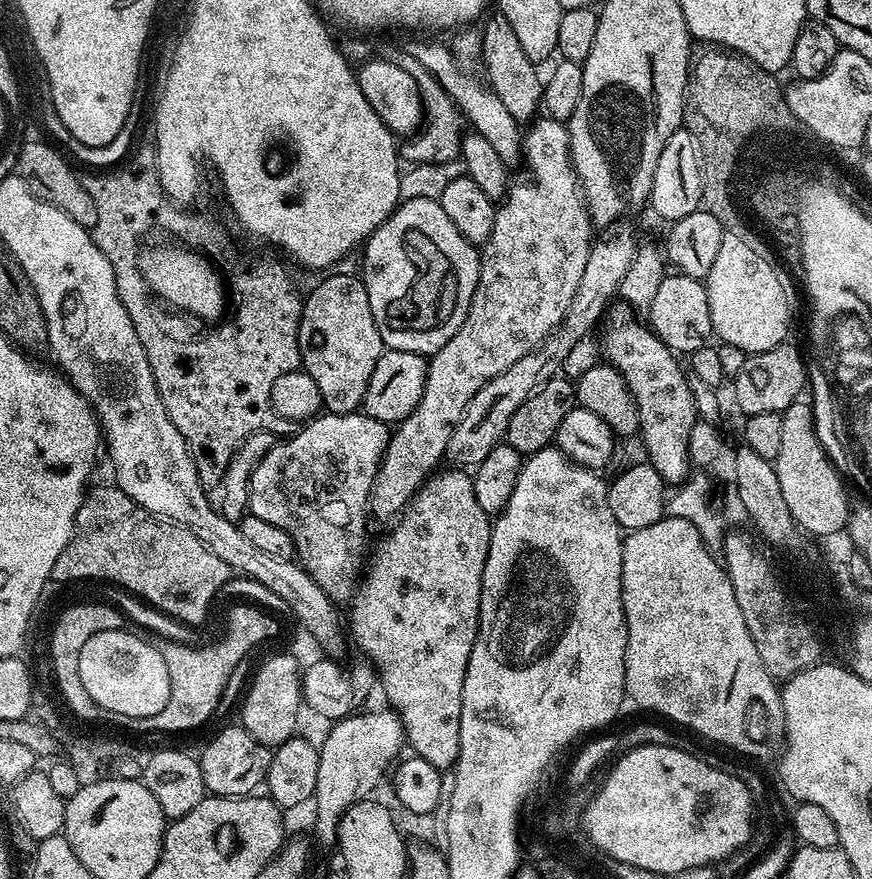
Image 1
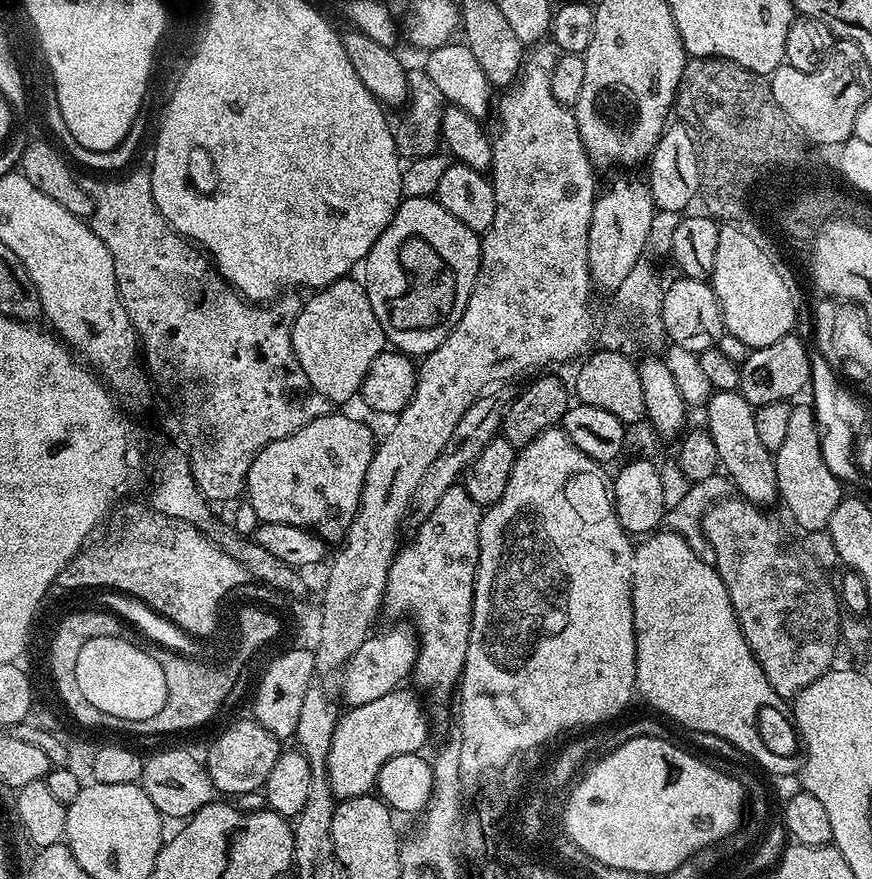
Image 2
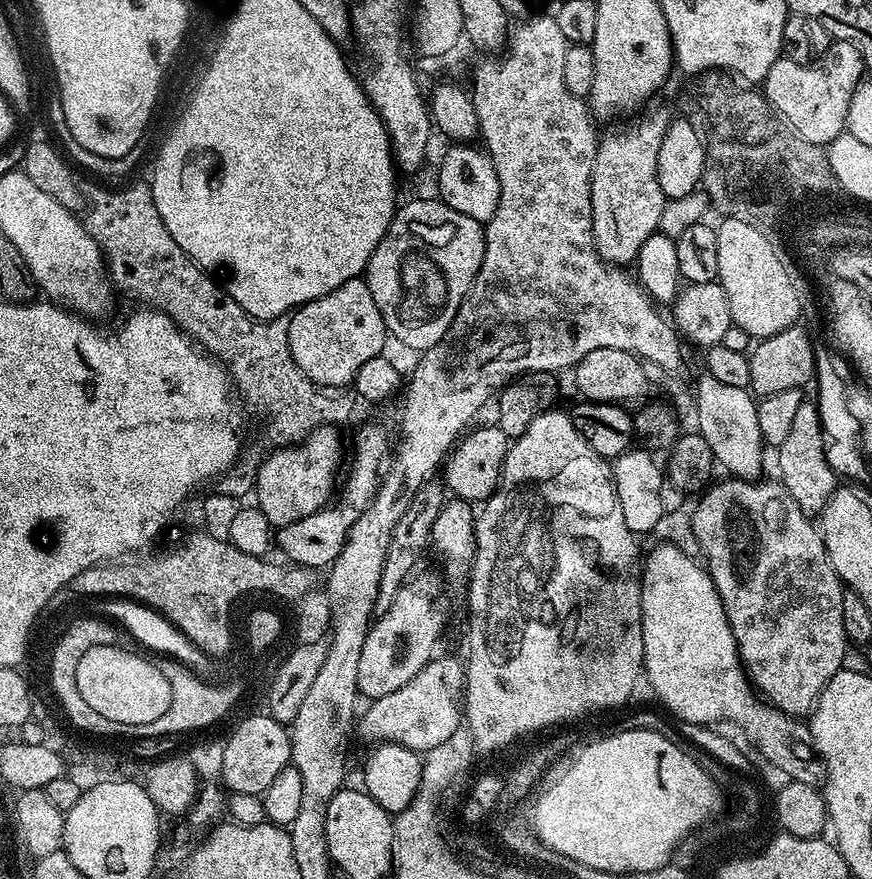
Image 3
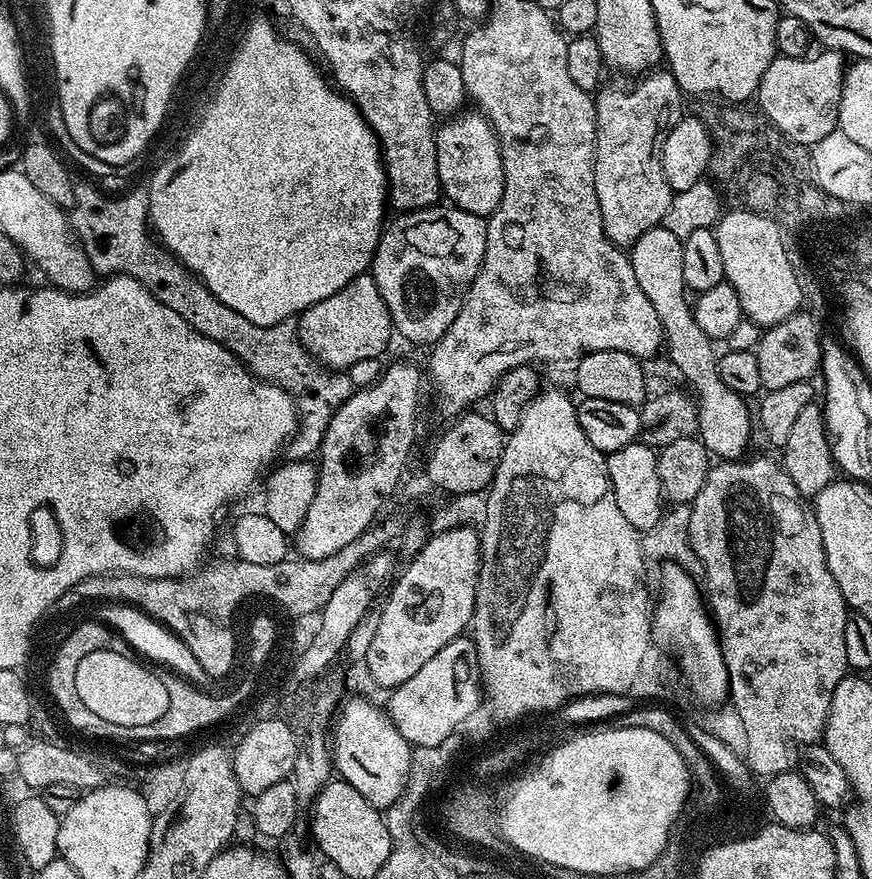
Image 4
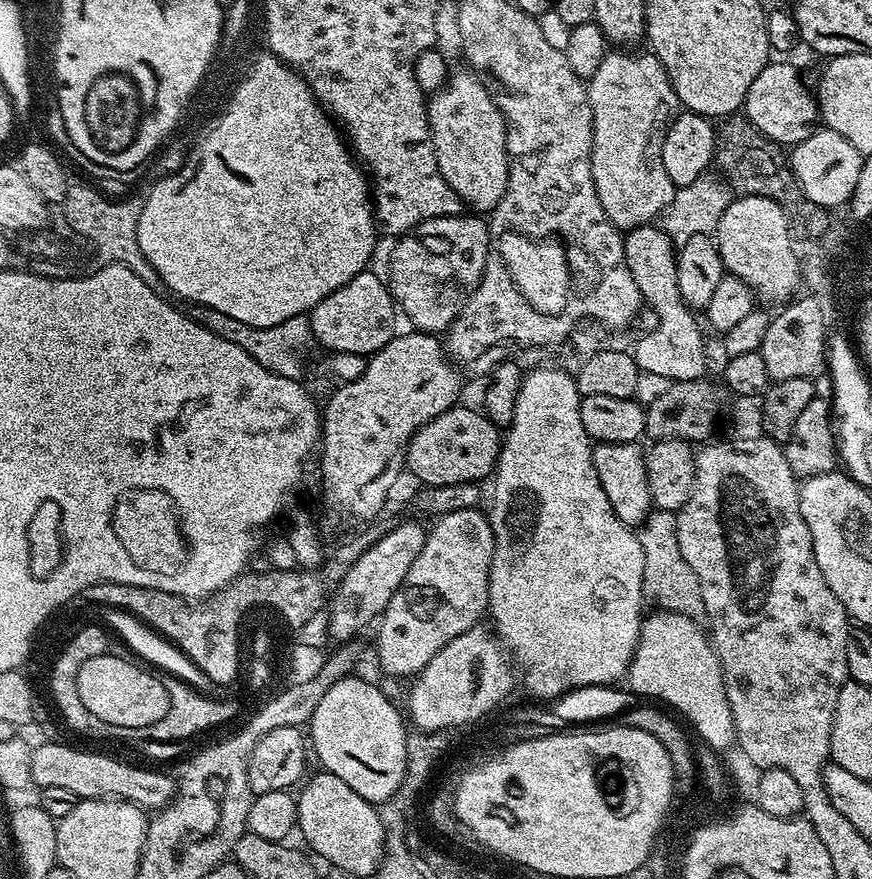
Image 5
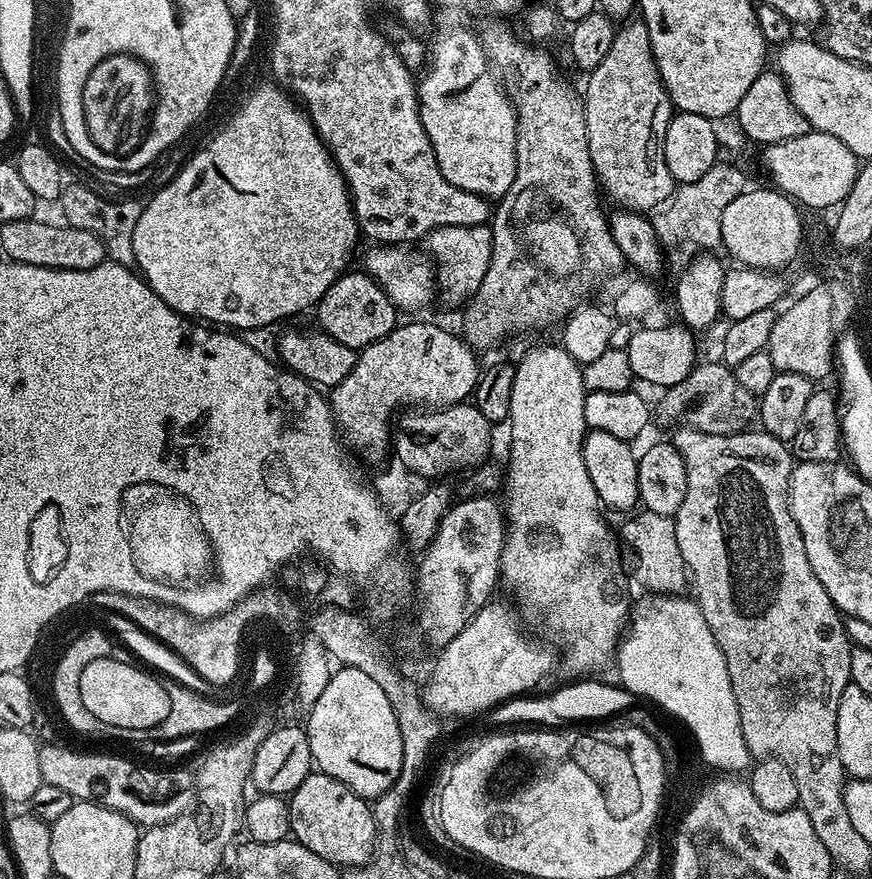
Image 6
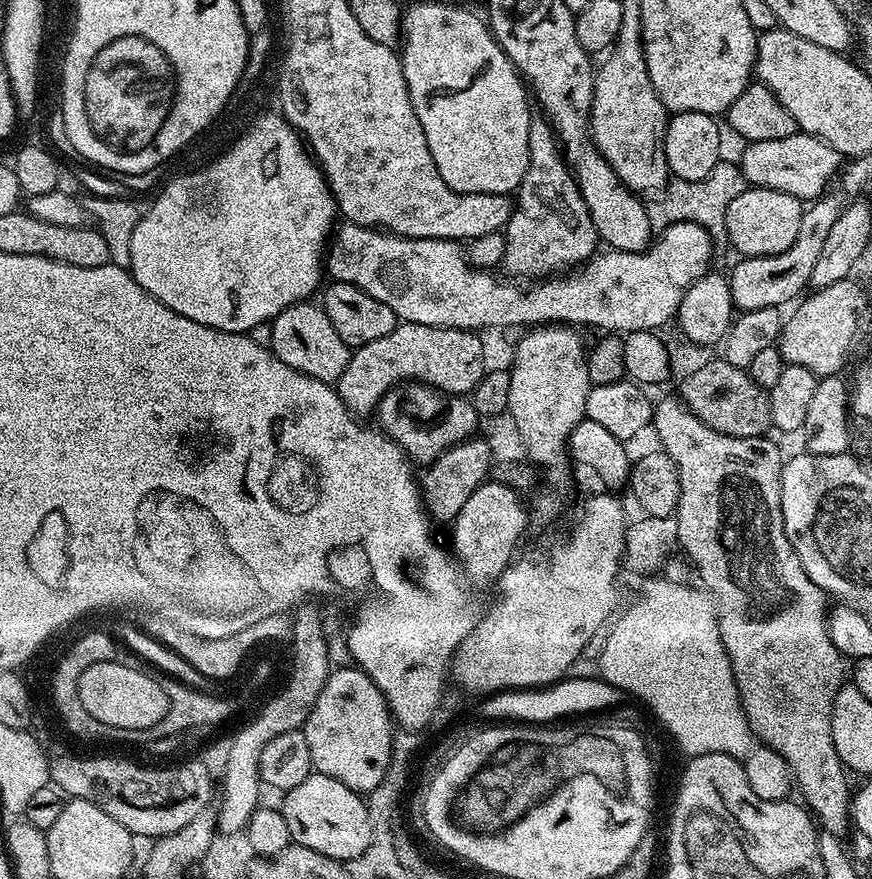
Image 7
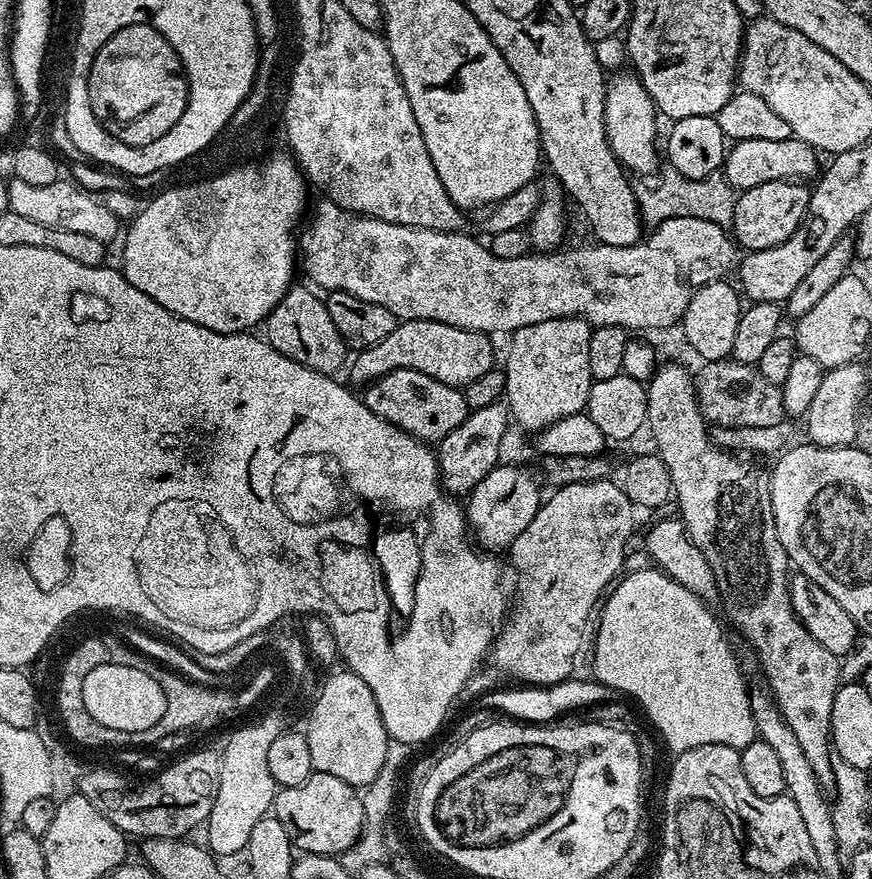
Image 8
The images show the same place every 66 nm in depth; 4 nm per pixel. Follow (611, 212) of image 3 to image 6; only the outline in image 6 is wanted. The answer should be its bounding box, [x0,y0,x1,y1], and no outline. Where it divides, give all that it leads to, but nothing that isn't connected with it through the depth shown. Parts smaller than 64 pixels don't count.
[582,17,674,214]

